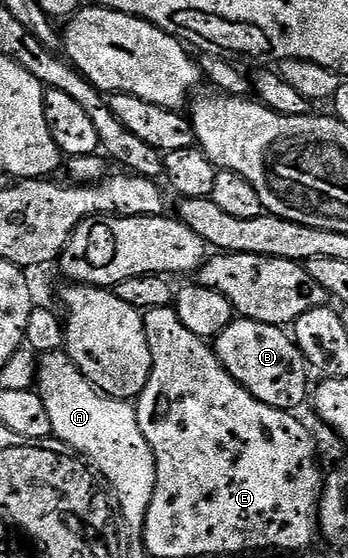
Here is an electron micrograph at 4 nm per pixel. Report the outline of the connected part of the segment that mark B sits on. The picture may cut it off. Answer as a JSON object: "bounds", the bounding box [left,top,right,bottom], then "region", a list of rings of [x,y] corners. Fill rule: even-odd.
{"bounds":[214,319,310,411],"region":[[[234,319],[214,339],[214,348],[218,360],[230,371],[237,383],[250,391],[250,395],[275,409],[296,411],[305,404],[303,401],[307,397],[309,400],[310,397],[310,366],[300,348],[296,346],[295,340],[284,333],[287,332],[279,325]]]}

